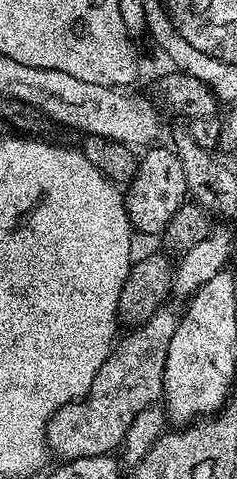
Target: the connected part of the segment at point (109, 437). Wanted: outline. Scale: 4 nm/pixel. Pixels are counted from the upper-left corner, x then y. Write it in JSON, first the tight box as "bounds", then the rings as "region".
{"bounds":[47,308,179,460],"region":[[[170,308],[158,310],[144,326],[132,329],[116,341],[111,355],[101,364],[84,398],[65,404],[47,423],[49,450],[59,460],[111,454],[123,444],[129,426],[145,408],[156,405],[163,396],[165,356],[169,340],[177,332],[179,314]]]}

